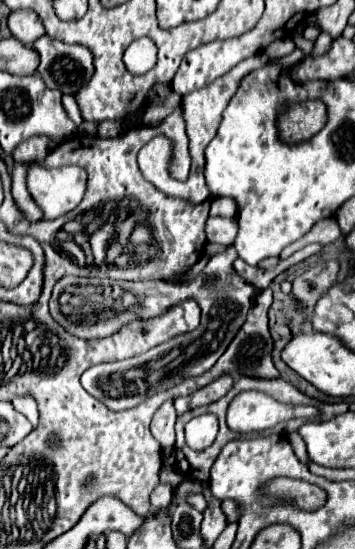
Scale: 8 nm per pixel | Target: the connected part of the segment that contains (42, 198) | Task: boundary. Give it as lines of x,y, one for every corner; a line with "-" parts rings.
34,164
28,170
28,190
44,210
44,218
54,220
80,204
86,190
86,172
78,166
46,170

